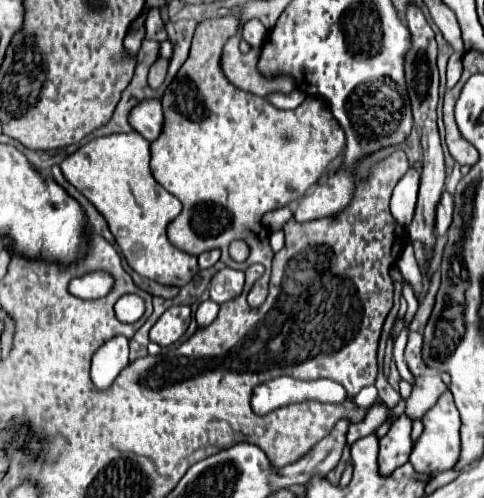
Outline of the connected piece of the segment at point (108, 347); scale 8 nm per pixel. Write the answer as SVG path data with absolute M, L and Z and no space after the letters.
M113 336L95 354L91 362L91 380L97 388L107 388L117 374L129 364L129 340Z

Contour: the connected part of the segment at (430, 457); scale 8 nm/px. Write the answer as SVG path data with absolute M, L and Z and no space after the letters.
M447 390L437 404L423 416L423 434L417 440L417 466L415 472L419 474L437 474L437 472L445 472L451 470L451 466L457 464L459 460L459 412L453 404L451 392Z

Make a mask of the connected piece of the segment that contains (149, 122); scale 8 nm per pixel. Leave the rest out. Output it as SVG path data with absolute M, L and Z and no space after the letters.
M145 98L129 110L129 124L135 132L139 132L145 140L153 142L163 128L161 102L157 98Z

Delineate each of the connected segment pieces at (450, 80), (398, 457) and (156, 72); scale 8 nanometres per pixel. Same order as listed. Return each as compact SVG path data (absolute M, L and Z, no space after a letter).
M453 52L447 64L447 88L453 88L461 78L461 58L463 52Z
M403 414L399 416L391 430L379 440L379 474L389 476L395 468L403 466L411 454L411 420Z
M159 50L159 58L157 58L155 64L149 68L149 86L151 86L151 88L157 88L157 86L165 80L167 64L169 64L167 50Z

